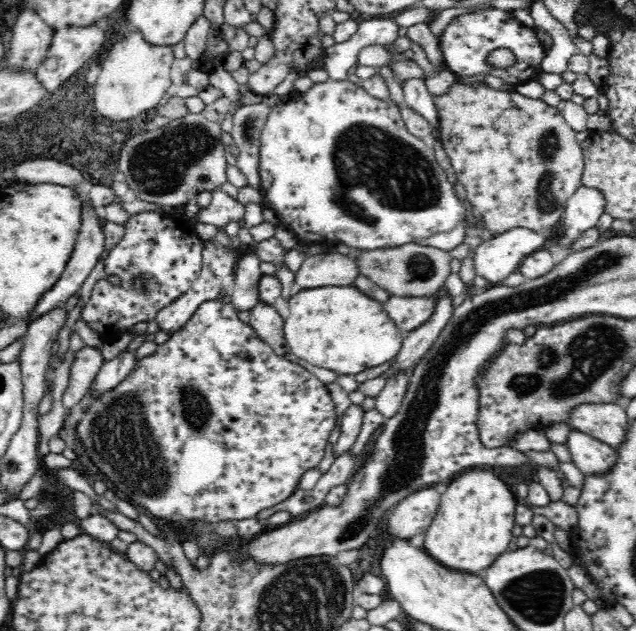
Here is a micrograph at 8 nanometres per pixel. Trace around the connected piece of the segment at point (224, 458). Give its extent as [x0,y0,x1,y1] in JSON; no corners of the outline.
[76,299,341,525]

